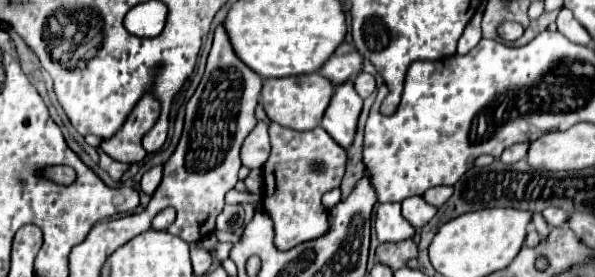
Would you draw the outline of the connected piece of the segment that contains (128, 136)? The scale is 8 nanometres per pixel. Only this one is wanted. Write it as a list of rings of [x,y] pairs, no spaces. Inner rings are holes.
[[[146,93],[136,103],[136,107],[128,115],[120,131],[116,131],[116,135],[112,135],[110,139],[104,139],[100,147],[116,161],[128,165],[140,163],[146,155],[142,147],[142,137],[154,127],[158,117],[160,117],[160,101],[152,93]]]

